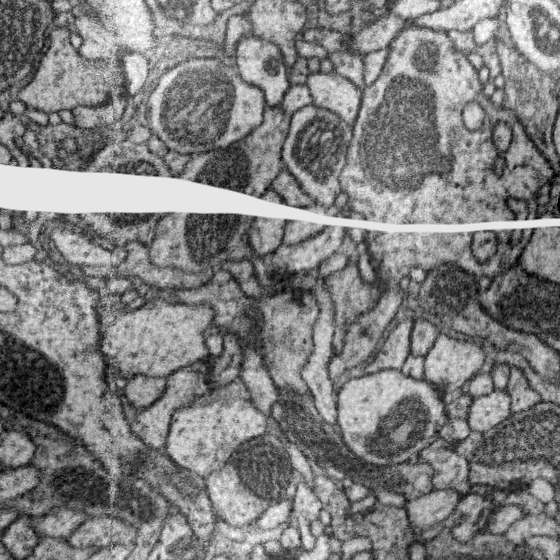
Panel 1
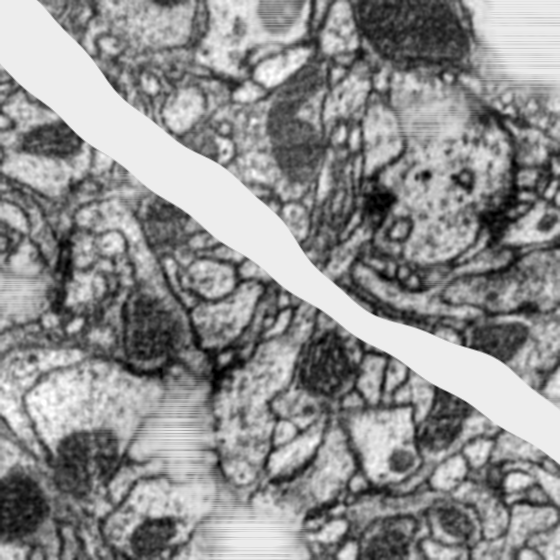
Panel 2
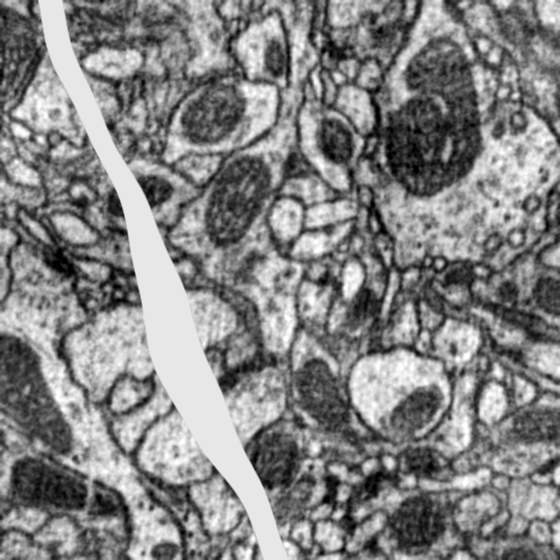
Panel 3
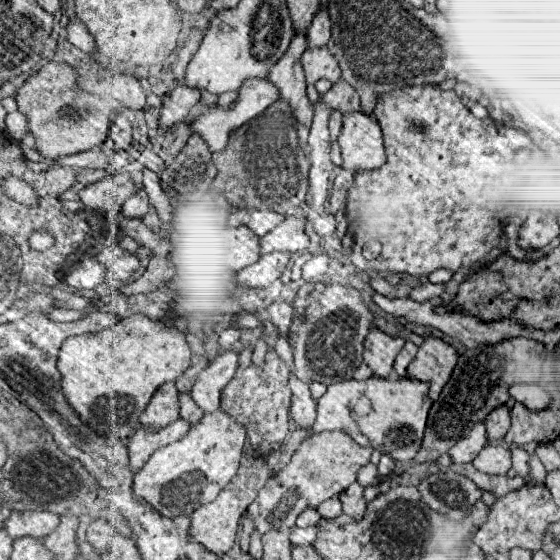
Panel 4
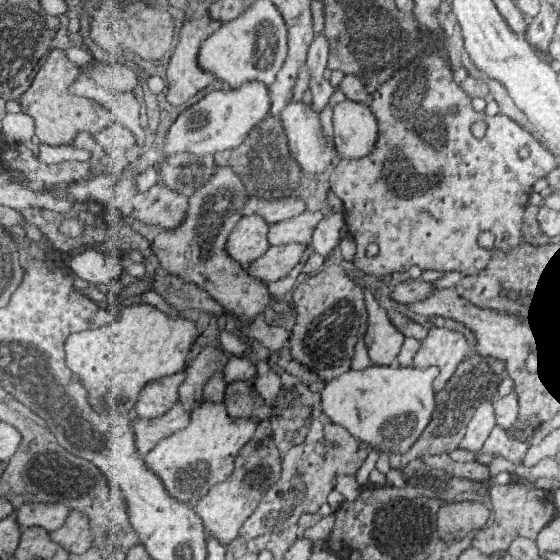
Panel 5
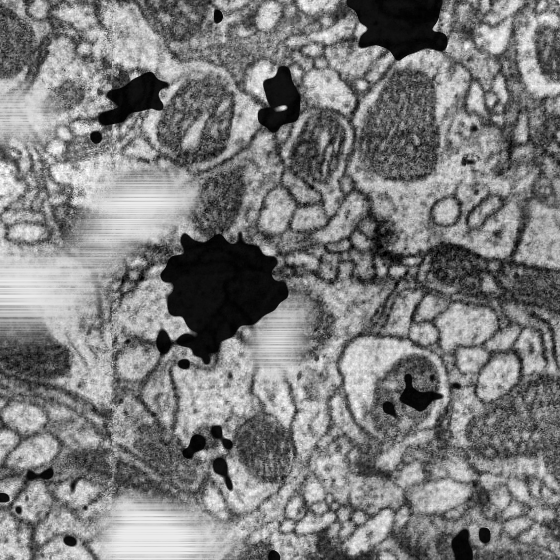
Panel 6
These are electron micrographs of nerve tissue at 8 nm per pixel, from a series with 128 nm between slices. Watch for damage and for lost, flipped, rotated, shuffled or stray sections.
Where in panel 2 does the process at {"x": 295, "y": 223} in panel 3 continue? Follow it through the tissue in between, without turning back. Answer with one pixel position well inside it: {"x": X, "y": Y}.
{"x": 214, "y": 280}

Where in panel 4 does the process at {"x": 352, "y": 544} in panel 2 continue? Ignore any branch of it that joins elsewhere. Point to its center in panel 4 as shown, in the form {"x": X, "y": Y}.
{"x": 353, "y": 501}

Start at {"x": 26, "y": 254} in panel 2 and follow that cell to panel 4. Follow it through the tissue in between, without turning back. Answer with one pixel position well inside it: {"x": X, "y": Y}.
{"x": 39, "y": 241}

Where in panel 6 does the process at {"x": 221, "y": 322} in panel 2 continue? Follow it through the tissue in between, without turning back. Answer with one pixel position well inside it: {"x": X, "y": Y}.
{"x": 356, "y": 207}

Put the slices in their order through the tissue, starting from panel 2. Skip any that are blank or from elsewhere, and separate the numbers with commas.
2, 4, 5, 3, 1, 6

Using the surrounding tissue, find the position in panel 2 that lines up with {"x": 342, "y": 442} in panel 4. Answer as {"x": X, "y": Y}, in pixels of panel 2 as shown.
{"x": 326, "y": 464}

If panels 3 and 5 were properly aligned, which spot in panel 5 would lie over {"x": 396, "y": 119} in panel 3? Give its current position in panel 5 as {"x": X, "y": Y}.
{"x": 381, "y": 124}

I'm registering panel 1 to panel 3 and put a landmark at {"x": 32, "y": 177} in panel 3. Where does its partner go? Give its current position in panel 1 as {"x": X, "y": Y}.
{"x": 37, "y": 157}

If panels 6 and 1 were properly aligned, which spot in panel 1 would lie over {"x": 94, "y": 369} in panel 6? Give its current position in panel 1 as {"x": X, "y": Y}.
{"x": 92, "y": 388}

